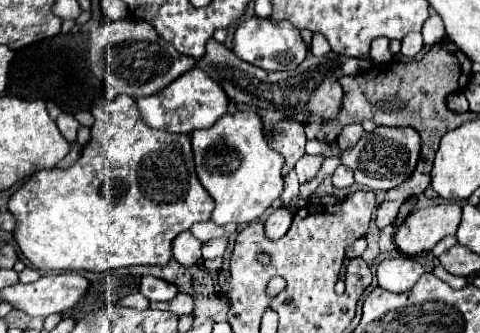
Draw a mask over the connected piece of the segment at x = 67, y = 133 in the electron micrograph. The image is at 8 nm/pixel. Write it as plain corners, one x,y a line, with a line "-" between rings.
61,113
61,115
57,117
57,127
59,127
61,135
63,135
69,143
75,141
75,135
77,135
77,121
75,121
73,115

